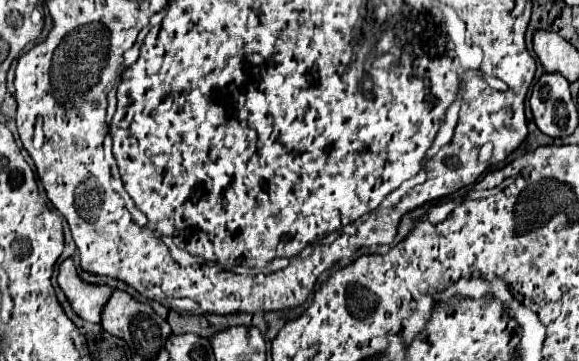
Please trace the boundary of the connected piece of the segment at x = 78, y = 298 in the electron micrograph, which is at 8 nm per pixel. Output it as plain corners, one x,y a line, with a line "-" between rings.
64,259
58,269
58,285
78,317
90,323
100,323
100,311
112,293
106,283
86,283
80,279
72,259

